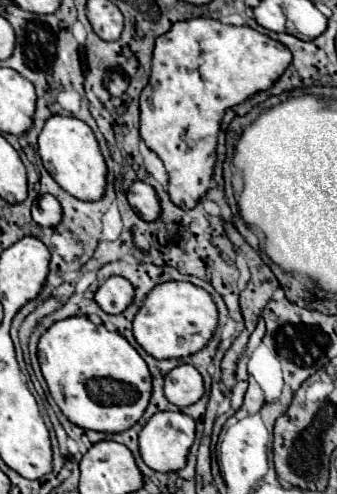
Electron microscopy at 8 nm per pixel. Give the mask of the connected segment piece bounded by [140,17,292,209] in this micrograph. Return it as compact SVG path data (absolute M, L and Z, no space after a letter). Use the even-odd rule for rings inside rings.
M190 19L180 21L168 35L156 39L150 95L140 97L140 135L148 149L152 149L164 163L170 183L168 195L180 209L194 209L196 203L208 191L208 183L216 163L216 143L220 133L220 121L224 111L244 103L248 97L268 91L286 71L292 61L292 53L280 41L274 41L252 27L232 27L214 19Z

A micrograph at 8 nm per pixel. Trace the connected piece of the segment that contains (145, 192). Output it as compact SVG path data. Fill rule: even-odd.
M134 181L128 189L128 203L144 221L156 221L160 217L160 199L152 185Z

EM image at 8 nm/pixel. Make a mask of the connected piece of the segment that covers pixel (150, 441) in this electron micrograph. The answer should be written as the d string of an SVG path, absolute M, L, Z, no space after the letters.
M162 411L156 413L140 431L140 455L144 459L144 463L160 473L170 473L170 471L178 471L186 465L186 457L188 451L194 443L194 435L196 435L196 423L190 415L184 415L182 411Z

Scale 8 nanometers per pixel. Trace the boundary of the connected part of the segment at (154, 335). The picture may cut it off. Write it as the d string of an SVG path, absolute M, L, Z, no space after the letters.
M168 281L156 285L134 317L134 337L154 359L180 359L208 345L218 325L218 311L208 291L192 283Z

